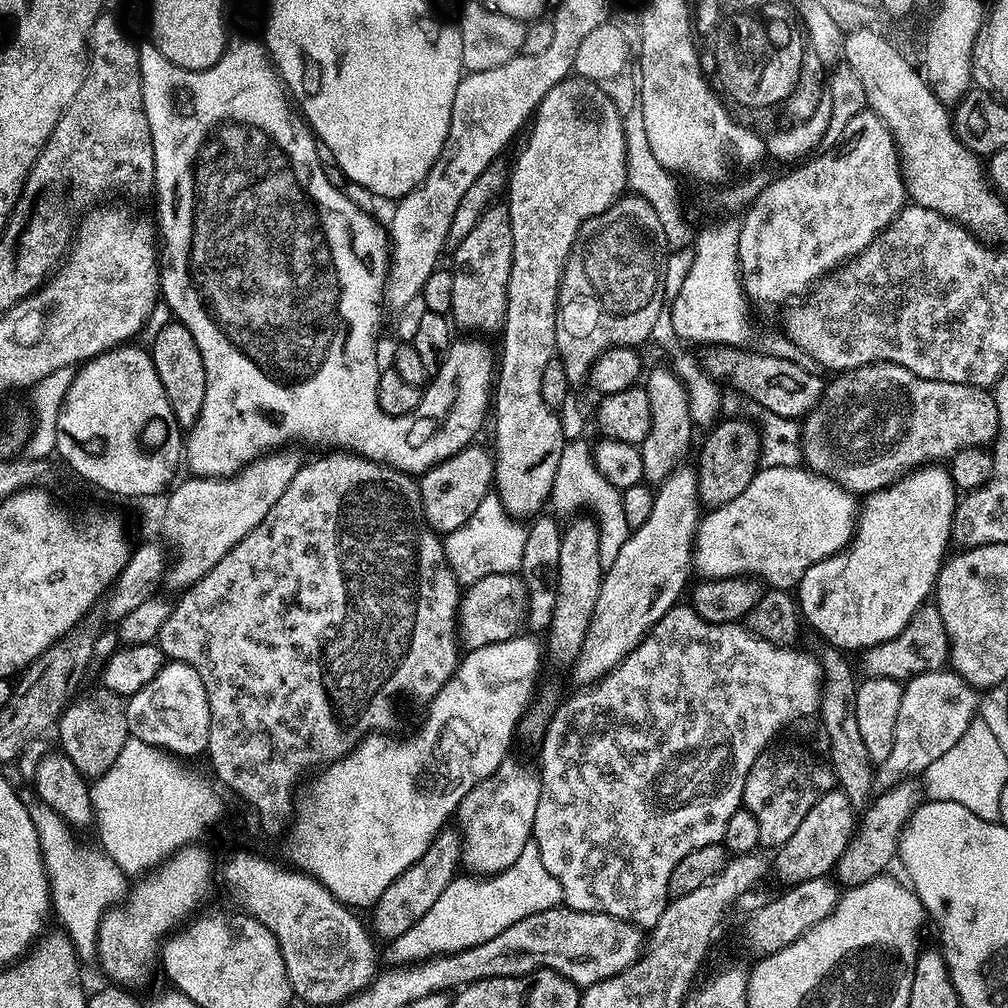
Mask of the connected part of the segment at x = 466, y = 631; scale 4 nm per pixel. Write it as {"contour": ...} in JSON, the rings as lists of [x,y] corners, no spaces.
{"contour":[[[490,574],[467,585],[460,597],[456,614],[456,639],[464,650],[490,646],[494,642],[506,642],[521,631],[524,611],[528,608],[528,595],[519,575]]]}

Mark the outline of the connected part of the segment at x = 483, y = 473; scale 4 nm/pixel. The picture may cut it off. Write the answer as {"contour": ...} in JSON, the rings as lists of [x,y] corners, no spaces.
{"contour":[[[469,446],[458,454],[446,458],[438,466],[419,477],[420,501],[424,511],[424,522],[437,534],[447,534],[458,530],[474,510],[482,503],[482,498],[490,495],[494,488],[494,460],[484,448]]]}

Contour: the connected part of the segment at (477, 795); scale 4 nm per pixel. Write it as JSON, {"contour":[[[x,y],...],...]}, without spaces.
{"contour":[[[515,759],[504,760],[462,802],[455,805],[456,820],[460,833],[460,863],[463,871],[473,878],[487,878],[497,876],[502,870],[514,866],[518,862],[518,854],[526,850],[526,846],[532,840],[532,827],[534,826],[534,814],[538,811],[538,798],[540,797],[540,777],[535,771],[527,772],[520,764],[515,764]]]}

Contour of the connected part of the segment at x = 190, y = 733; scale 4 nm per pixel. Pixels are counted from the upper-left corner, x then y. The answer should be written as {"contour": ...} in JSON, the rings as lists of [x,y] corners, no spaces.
{"contour":[[[165,663],[155,678],[138,690],[138,694],[127,697],[124,709],[131,739],[162,748],[180,758],[207,753],[212,719],[206,686],[202,678],[198,678],[198,670],[185,664]]]}

